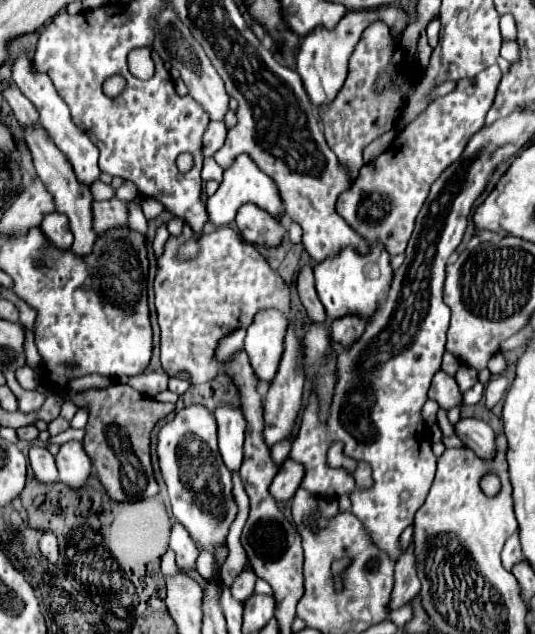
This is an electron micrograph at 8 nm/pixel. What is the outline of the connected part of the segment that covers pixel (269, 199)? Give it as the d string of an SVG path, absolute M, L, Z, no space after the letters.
M240 154L230 168L224 170L224 176L222 176L222 182L220 182L220 188L216 190L214 196L208 198L208 216L210 216L210 222L214 222L216 226L224 226L224 224L230 224L234 218L236 218L236 212L242 204L256 204L260 206L262 210L270 212L274 218L280 218L284 214L282 210L282 202L278 198L278 190L272 182L270 176L262 174L262 170L258 170L256 162L252 158L248 158L248 154Z

